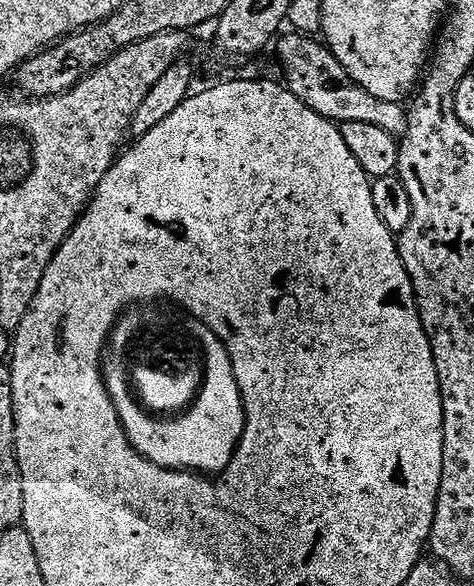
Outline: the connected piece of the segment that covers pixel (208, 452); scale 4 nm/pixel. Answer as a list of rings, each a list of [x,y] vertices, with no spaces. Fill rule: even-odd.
[[[201,331],[203,349],[206,350],[206,367],[210,372],[203,383],[202,398],[192,408],[187,409],[179,422],[158,422],[142,414],[139,403],[132,403],[130,416],[125,415],[124,433],[136,444],[140,444],[140,452],[148,458],[157,461],[158,464],[175,465],[184,471],[194,471],[198,474],[219,474],[232,461],[237,446],[240,444],[241,434],[244,433],[245,412],[244,403],[241,400],[241,392],[238,390],[236,379],[233,376],[232,358],[225,347],[224,342],[213,332]]]

